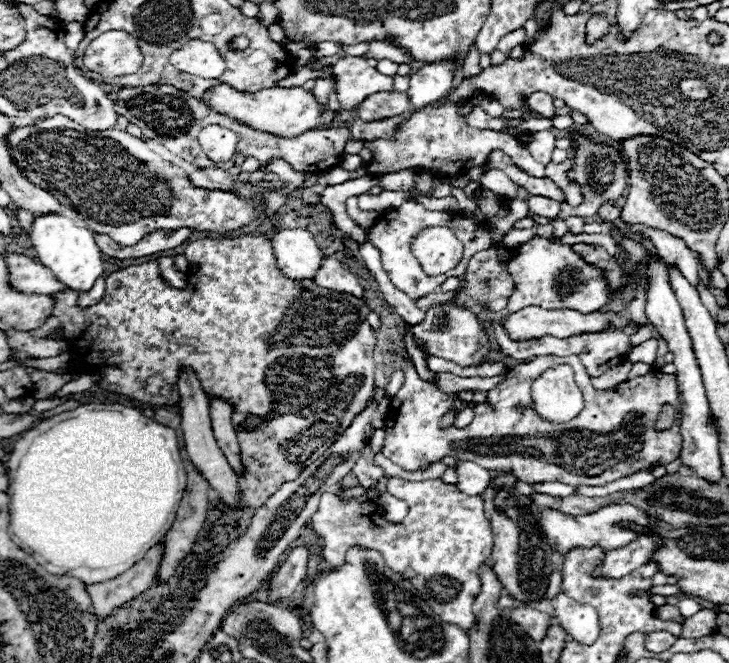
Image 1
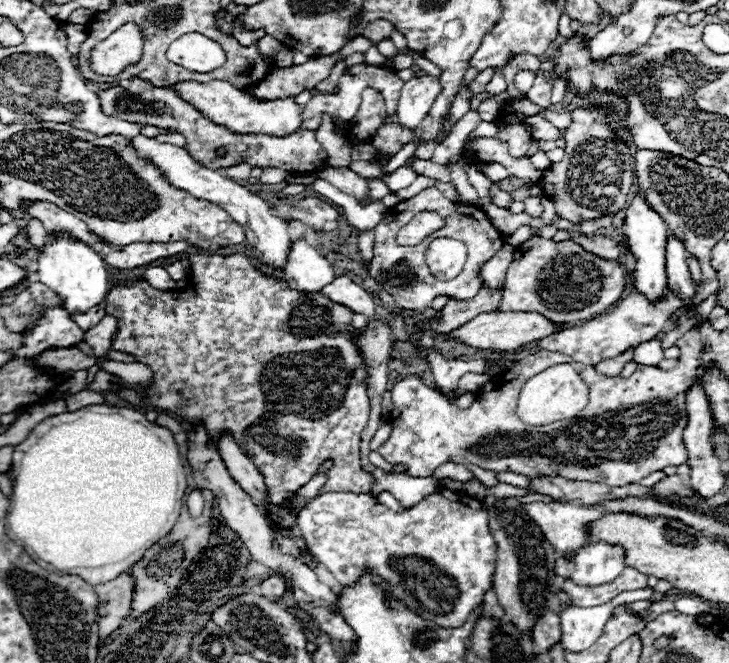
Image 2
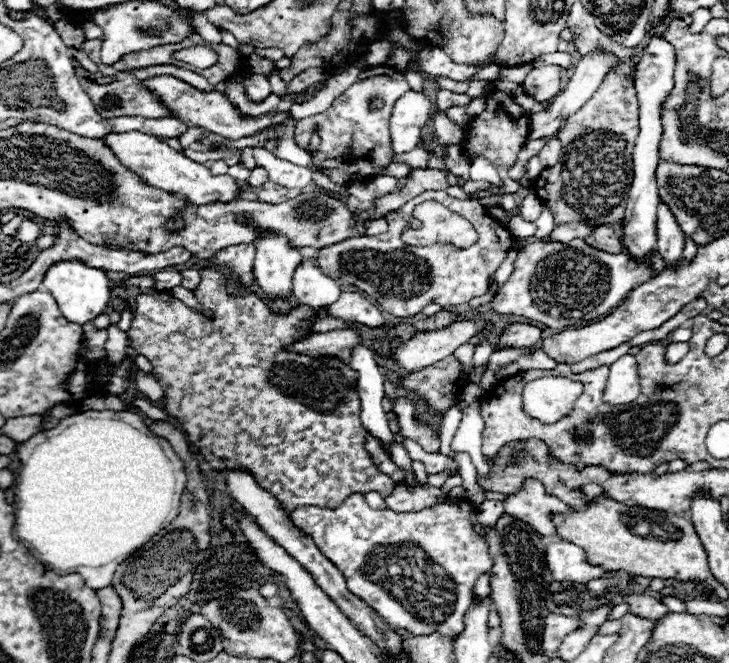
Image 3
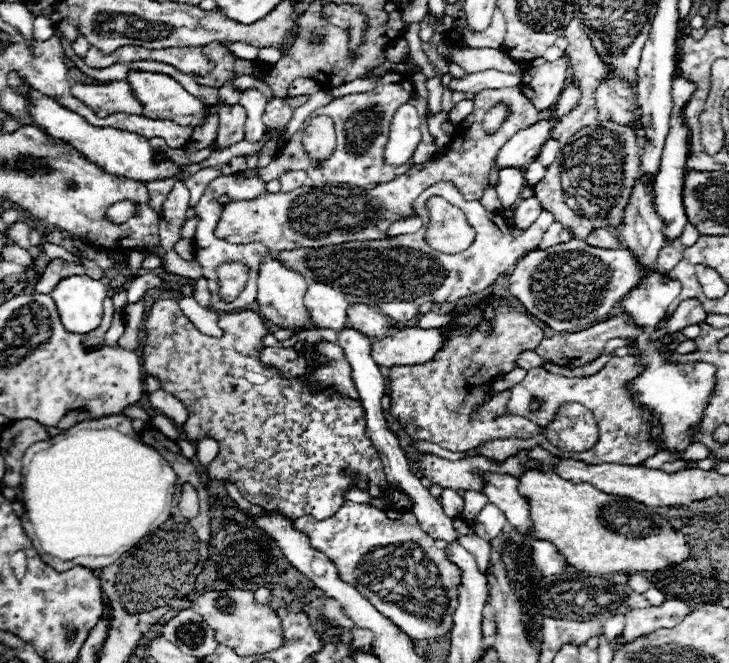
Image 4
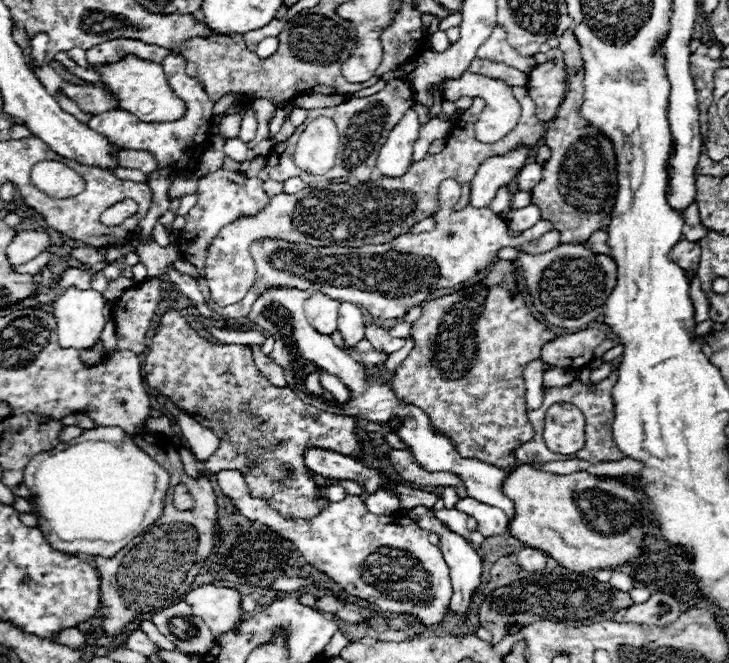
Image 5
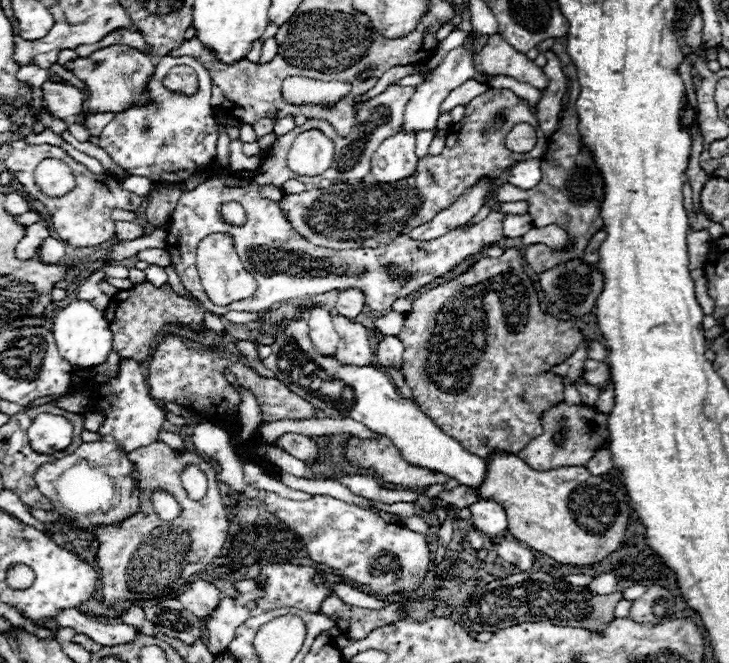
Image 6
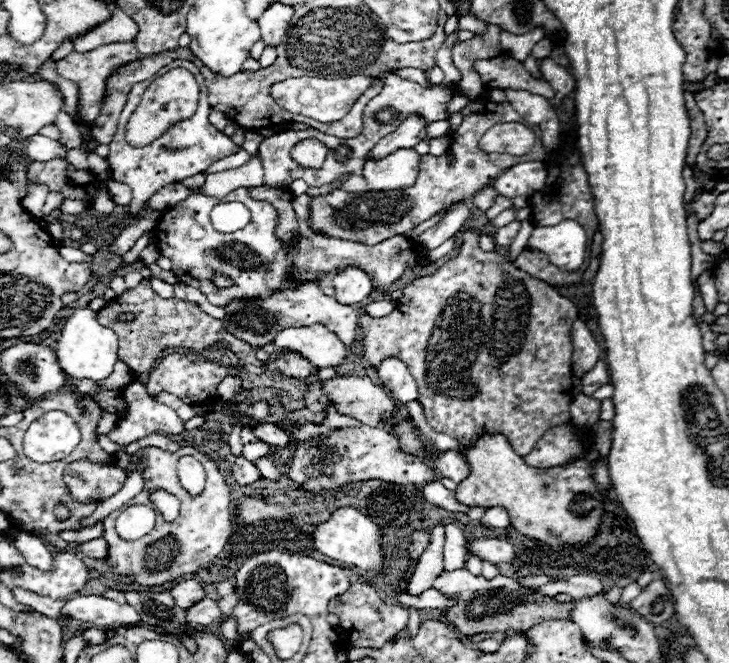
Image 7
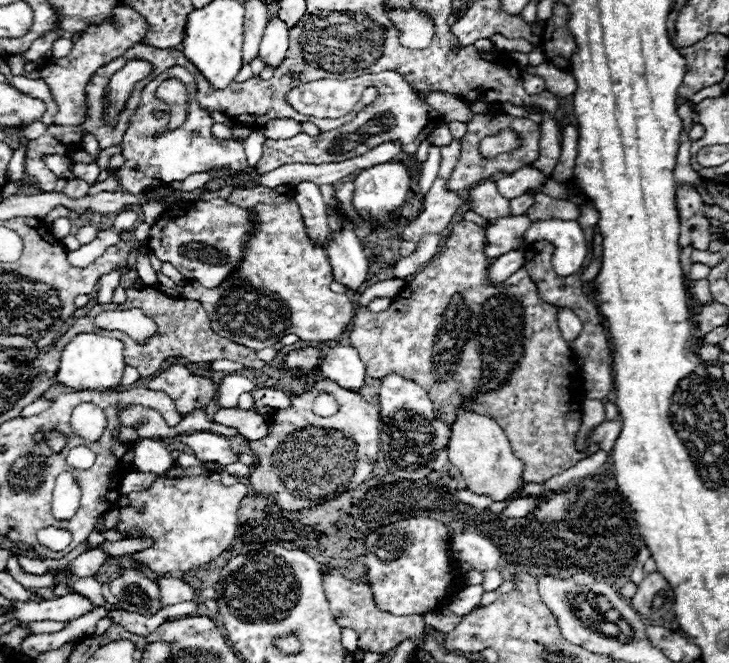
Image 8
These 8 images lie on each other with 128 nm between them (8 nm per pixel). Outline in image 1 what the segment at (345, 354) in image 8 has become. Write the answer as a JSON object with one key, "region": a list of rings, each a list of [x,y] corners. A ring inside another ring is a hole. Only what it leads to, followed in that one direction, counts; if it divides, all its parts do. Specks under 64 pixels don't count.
{"region":[[[278,228],[272,230],[272,250],[276,266],[292,280],[312,278],[320,264],[320,248],[314,236],[304,228]]]}

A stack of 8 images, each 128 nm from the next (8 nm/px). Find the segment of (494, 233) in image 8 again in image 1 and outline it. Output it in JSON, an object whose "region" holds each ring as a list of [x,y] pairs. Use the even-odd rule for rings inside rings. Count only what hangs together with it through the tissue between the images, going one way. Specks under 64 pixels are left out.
{"region":[[[530,196],[528,206],[536,216],[544,216],[544,218],[556,218],[560,212],[560,202],[544,196]]]}

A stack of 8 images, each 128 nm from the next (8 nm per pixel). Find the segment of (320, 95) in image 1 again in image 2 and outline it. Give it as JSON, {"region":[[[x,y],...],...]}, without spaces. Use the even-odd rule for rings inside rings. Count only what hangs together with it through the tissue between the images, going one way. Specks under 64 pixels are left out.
{"region":[[[322,114],[322,124],[316,130],[316,138],[328,152],[328,166],[344,168],[350,164],[350,150],[354,144],[334,132],[334,124],[330,122],[328,114]]]}

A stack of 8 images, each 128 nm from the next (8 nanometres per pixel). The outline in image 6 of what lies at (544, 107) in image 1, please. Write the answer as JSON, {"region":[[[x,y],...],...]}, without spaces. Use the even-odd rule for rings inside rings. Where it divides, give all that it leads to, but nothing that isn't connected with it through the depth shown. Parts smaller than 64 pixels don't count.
{"region":[[[552,50],[544,52],[544,56],[548,62],[542,70],[544,70],[544,76],[548,78],[548,86],[540,92],[540,100],[536,106],[536,118],[538,118],[540,130],[546,136],[552,136],[554,130],[558,128],[558,120],[562,112],[562,98],[568,92],[568,78],[562,70],[562,62]]]}

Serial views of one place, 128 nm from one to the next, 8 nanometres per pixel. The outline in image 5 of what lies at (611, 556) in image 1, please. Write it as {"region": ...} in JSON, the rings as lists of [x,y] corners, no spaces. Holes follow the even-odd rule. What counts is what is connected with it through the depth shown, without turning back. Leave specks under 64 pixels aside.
{"region":[[[522,548],[518,552],[518,564],[528,572],[544,570],[548,564],[548,558],[550,556],[544,550],[536,550],[536,548]]]}

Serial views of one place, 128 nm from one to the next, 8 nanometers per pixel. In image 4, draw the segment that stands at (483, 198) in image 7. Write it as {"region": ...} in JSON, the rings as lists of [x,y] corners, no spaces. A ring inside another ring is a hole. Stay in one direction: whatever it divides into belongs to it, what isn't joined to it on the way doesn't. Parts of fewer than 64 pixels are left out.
{"region":[[[578,20],[568,24],[564,38],[568,40],[566,56],[570,58],[570,68],[584,90],[578,106],[552,128],[552,138],[560,142],[560,150],[556,154],[556,162],[546,168],[546,176],[536,184],[536,198],[542,208],[552,212],[560,224],[568,226],[578,240],[586,240],[592,230],[612,228],[622,222],[622,212],[630,202],[632,188],[640,172],[638,164],[642,144],[634,126],[604,122],[598,118],[596,88],[610,76],[610,72]]]}

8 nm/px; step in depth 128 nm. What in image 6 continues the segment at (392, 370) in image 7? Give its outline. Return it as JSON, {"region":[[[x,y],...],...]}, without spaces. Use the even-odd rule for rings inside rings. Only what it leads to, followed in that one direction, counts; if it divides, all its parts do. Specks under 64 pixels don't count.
{"region":[[[384,336],[376,346],[376,358],[382,366],[398,366],[402,364],[404,344],[396,336]]]}

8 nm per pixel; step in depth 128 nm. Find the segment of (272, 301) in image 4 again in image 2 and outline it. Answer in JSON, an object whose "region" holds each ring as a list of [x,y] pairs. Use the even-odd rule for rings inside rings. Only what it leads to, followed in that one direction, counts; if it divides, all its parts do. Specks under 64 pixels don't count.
{"region":[[[142,134],[134,136],[132,144],[134,144],[134,148],[138,150],[140,156],[148,156],[166,174],[166,178],[170,180],[172,186],[184,188],[186,192],[190,192],[196,198],[210,200],[210,202],[216,202],[222,208],[226,208],[228,214],[238,224],[242,224],[242,228],[246,232],[246,240],[254,248],[254,254],[260,262],[268,264],[270,268],[278,268],[278,270],[284,268],[286,252],[288,252],[288,246],[290,246],[288,226],[282,218],[272,214],[272,208],[264,198],[252,194],[250,190],[246,190],[244,186],[240,186],[238,182],[234,182],[230,178],[222,178],[216,170],[200,166],[196,160],[190,158],[190,154],[184,148],[178,148],[178,146],[172,146],[172,144],[162,144],[162,142],[156,142],[152,138],[146,138]]]}

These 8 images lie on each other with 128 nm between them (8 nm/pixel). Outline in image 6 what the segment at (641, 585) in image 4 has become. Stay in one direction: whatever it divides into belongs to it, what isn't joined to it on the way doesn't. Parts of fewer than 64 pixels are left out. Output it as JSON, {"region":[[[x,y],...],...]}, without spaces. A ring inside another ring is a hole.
{"region":[[[600,574],[594,582],[592,582],[592,592],[596,594],[608,594],[608,592],[614,592],[618,586],[618,578],[612,576],[612,574]]]}

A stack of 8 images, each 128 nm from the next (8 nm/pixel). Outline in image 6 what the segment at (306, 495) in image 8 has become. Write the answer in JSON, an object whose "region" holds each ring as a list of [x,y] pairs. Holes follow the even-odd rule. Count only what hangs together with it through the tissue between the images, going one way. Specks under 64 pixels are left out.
{"region":[[[379,435],[376,439],[362,439],[358,436],[352,436],[344,444],[344,449],[346,456],[353,465],[362,468],[372,468],[372,470],[376,470],[376,474],[382,480],[392,482],[392,484],[402,484],[404,488],[426,488],[430,484],[446,484],[450,480],[446,474],[406,464],[402,460],[402,456],[400,456],[400,450],[383,435]]]}

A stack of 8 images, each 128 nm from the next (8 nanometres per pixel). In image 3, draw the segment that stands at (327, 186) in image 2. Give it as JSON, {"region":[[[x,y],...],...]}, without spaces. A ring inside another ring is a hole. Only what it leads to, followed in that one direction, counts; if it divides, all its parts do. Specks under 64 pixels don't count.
{"region":[[[383,175],[374,179],[374,184],[377,187],[376,198],[380,198],[388,193],[391,193],[398,182],[393,176]]]}

